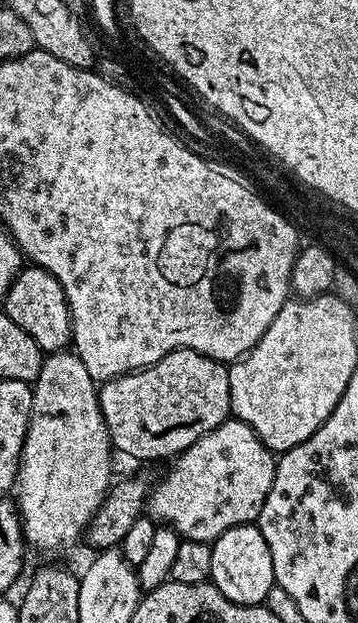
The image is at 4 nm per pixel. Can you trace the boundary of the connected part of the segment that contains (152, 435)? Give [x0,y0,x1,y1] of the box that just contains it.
[99,351,231,459]

